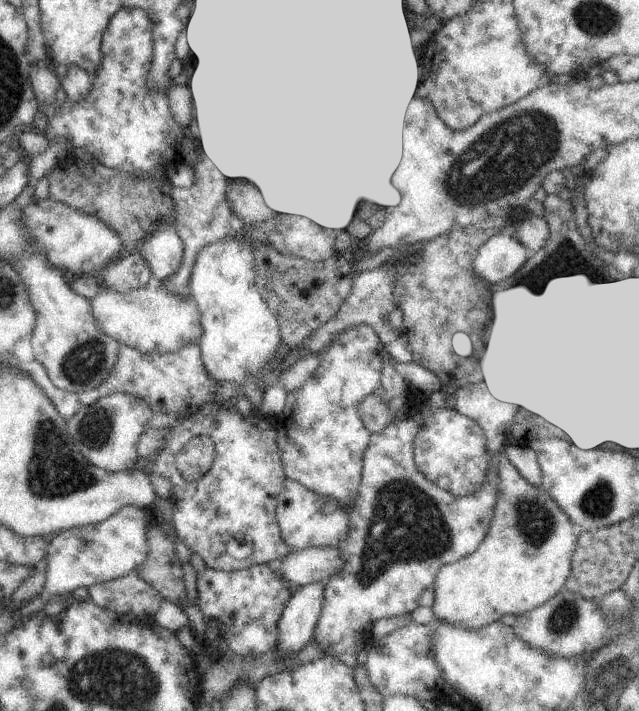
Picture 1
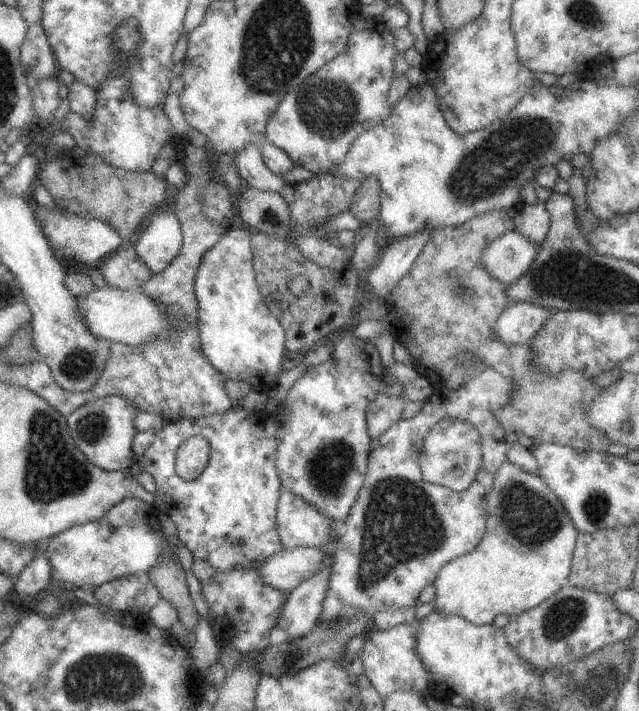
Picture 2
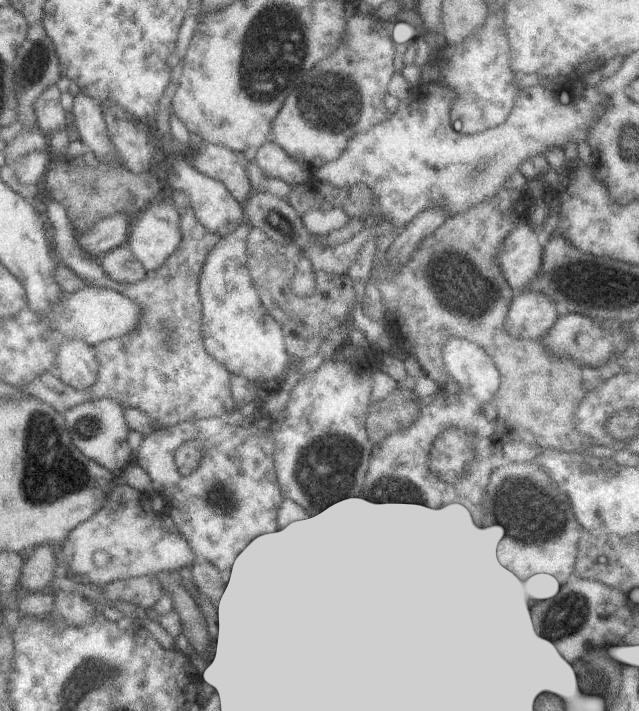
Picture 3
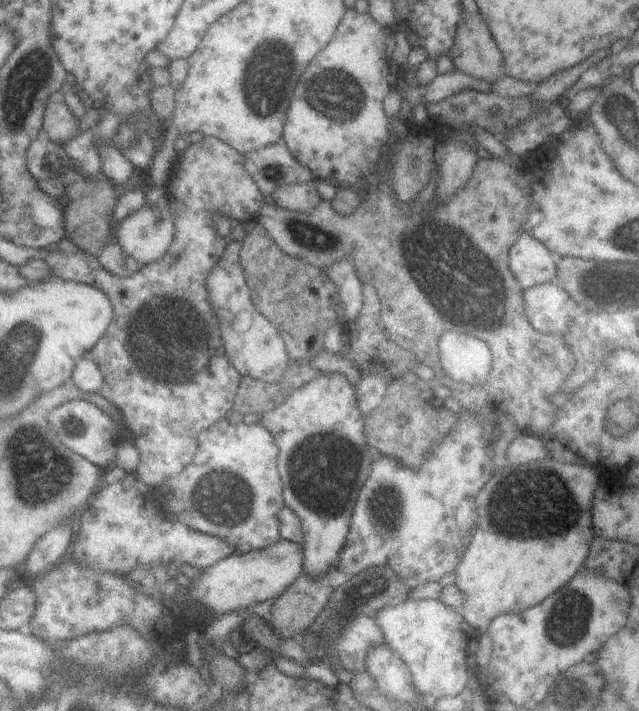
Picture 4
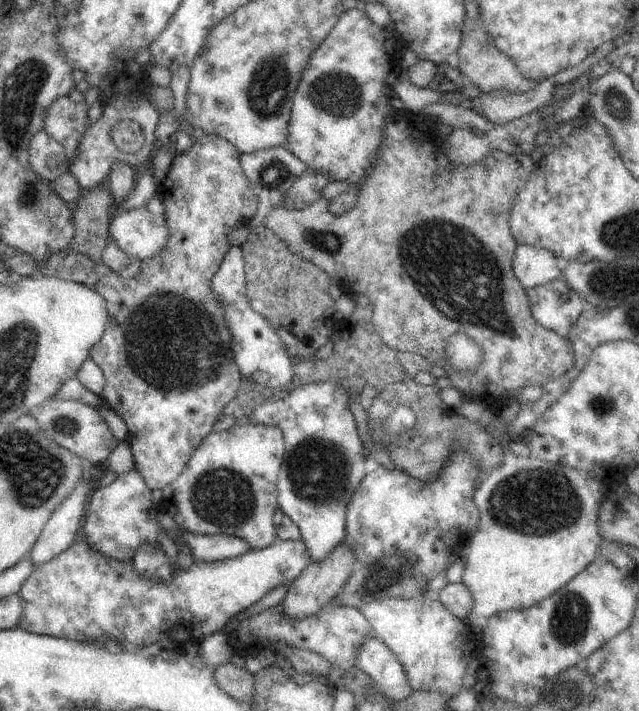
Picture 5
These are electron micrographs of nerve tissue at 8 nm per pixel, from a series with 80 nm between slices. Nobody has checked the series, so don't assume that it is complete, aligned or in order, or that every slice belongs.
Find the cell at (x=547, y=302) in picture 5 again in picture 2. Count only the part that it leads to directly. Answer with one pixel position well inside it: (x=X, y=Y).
(x=518, y=323)

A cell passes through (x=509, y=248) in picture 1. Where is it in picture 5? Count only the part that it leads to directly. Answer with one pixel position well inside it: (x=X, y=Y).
(x=531, y=267)

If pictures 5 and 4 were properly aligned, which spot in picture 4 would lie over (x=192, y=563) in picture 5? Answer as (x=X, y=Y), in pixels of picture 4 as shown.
(x=192, y=563)

